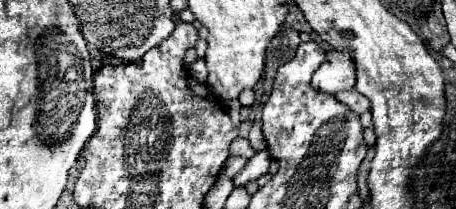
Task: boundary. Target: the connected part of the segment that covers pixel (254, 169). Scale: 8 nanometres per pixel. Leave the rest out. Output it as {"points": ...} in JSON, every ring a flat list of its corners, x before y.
{"points":[[267,150,257,152,253,158,249,158,247,166,233,178,233,186,245,186,247,182,257,180,261,174,269,170,269,162,271,162,271,156]]}

